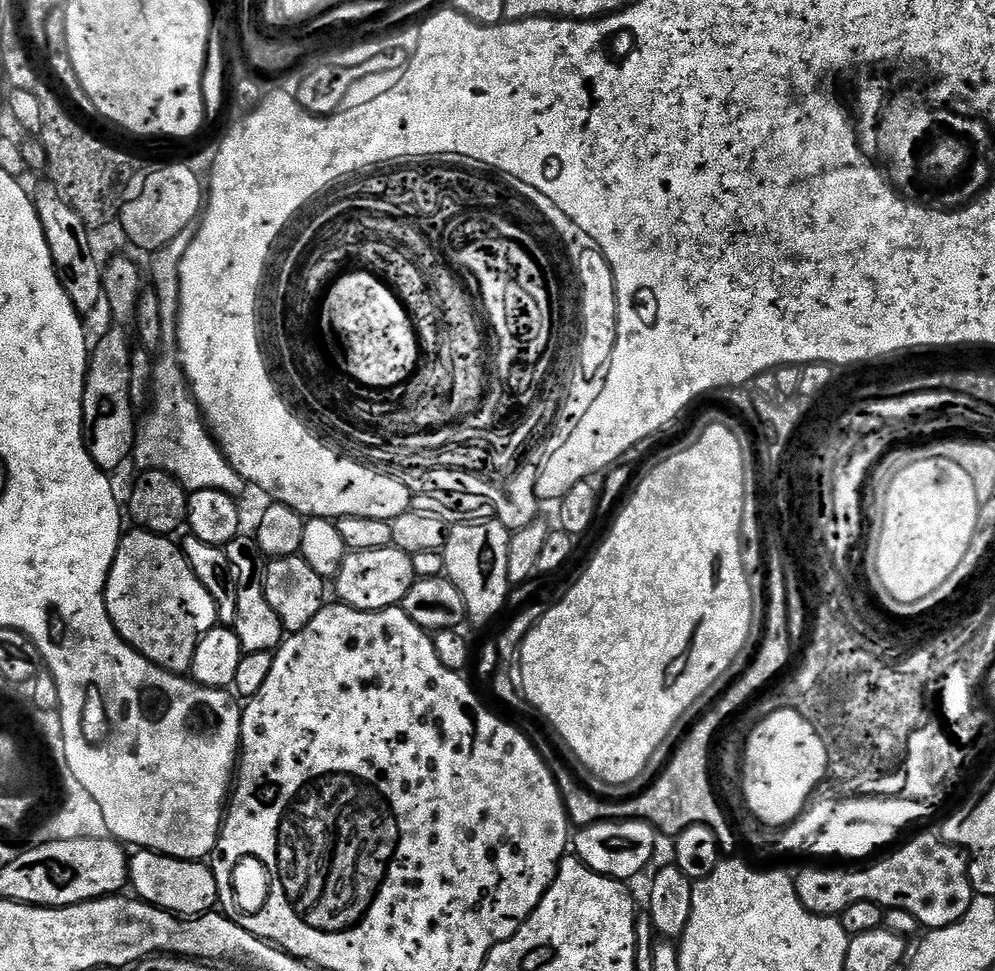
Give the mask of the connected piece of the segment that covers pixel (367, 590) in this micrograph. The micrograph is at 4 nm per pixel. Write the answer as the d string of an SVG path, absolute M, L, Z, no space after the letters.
M397 548L348 552L344 557L340 573L334 578L339 603L348 604L358 610L377 612L403 605L410 586L418 577L414 574L412 558Z

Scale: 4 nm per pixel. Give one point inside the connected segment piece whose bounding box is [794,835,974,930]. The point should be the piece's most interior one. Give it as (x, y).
(928, 877)

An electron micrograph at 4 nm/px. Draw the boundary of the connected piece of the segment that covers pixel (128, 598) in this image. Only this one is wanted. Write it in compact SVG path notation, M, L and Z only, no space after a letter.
M125 531L120 538L104 591L106 610L114 622L116 633L134 651L168 672L187 673L194 662L194 650L198 650L198 642L211 628L217 627L216 603L214 598L210 598L210 590L198 582L181 545L172 541L175 539L158 532L132 531L136 532Z

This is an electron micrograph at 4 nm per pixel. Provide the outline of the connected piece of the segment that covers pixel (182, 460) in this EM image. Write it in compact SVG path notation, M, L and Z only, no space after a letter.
M191 231L183 232L178 234L178 238L174 238L174 242L170 242L166 247L160 249L159 252L155 253L151 257L152 260L152 280L150 276L150 284L153 289L155 289L158 296L158 302L161 306L161 346L158 355L155 357L152 366L152 395L150 397L150 411L145 420L139 425L136 434L136 446L134 449L134 461L136 460L137 469L147 470L149 472L169 472L171 476L176 477L176 481L182 485L189 493L197 492L198 490L222 490L226 494L235 496L237 498L243 497L244 488L246 489L246 481L242 478L242 474L238 474L238 470L234 470L234 466L230 466L228 459L224 457L223 452L220 450L220 445L216 443L211 432L208 431L207 424L204 423L204 413L200 411L200 406L197 404L196 400L192 397L192 388L188 384L188 375L184 372L184 366L180 362L180 351L178 349L178 321L180 318L180 263L182 262L184 255L186 254L190 242L192 241L193 233Z

